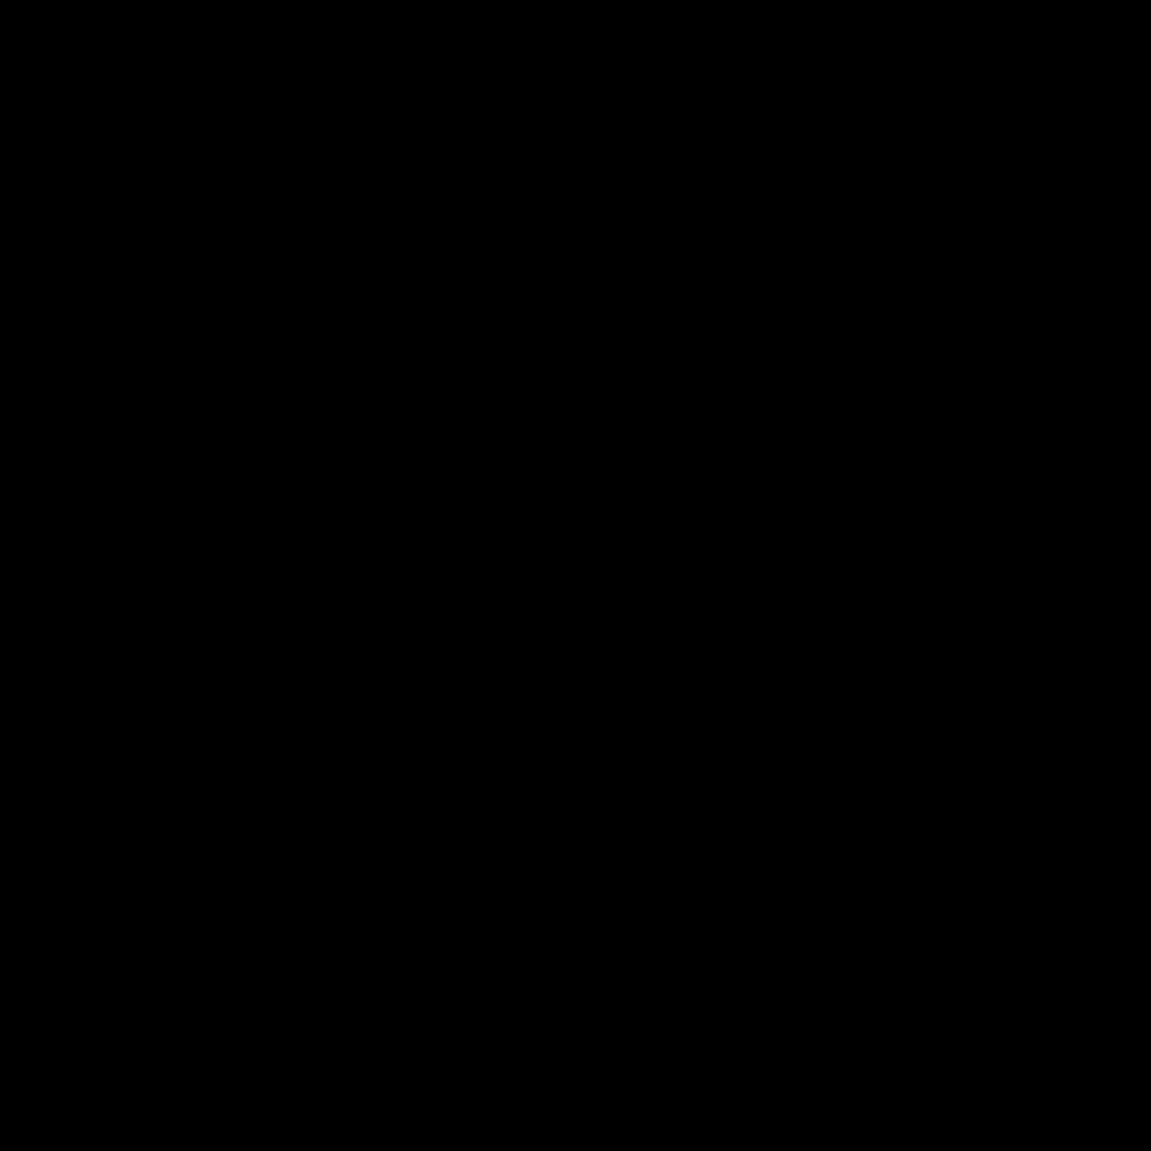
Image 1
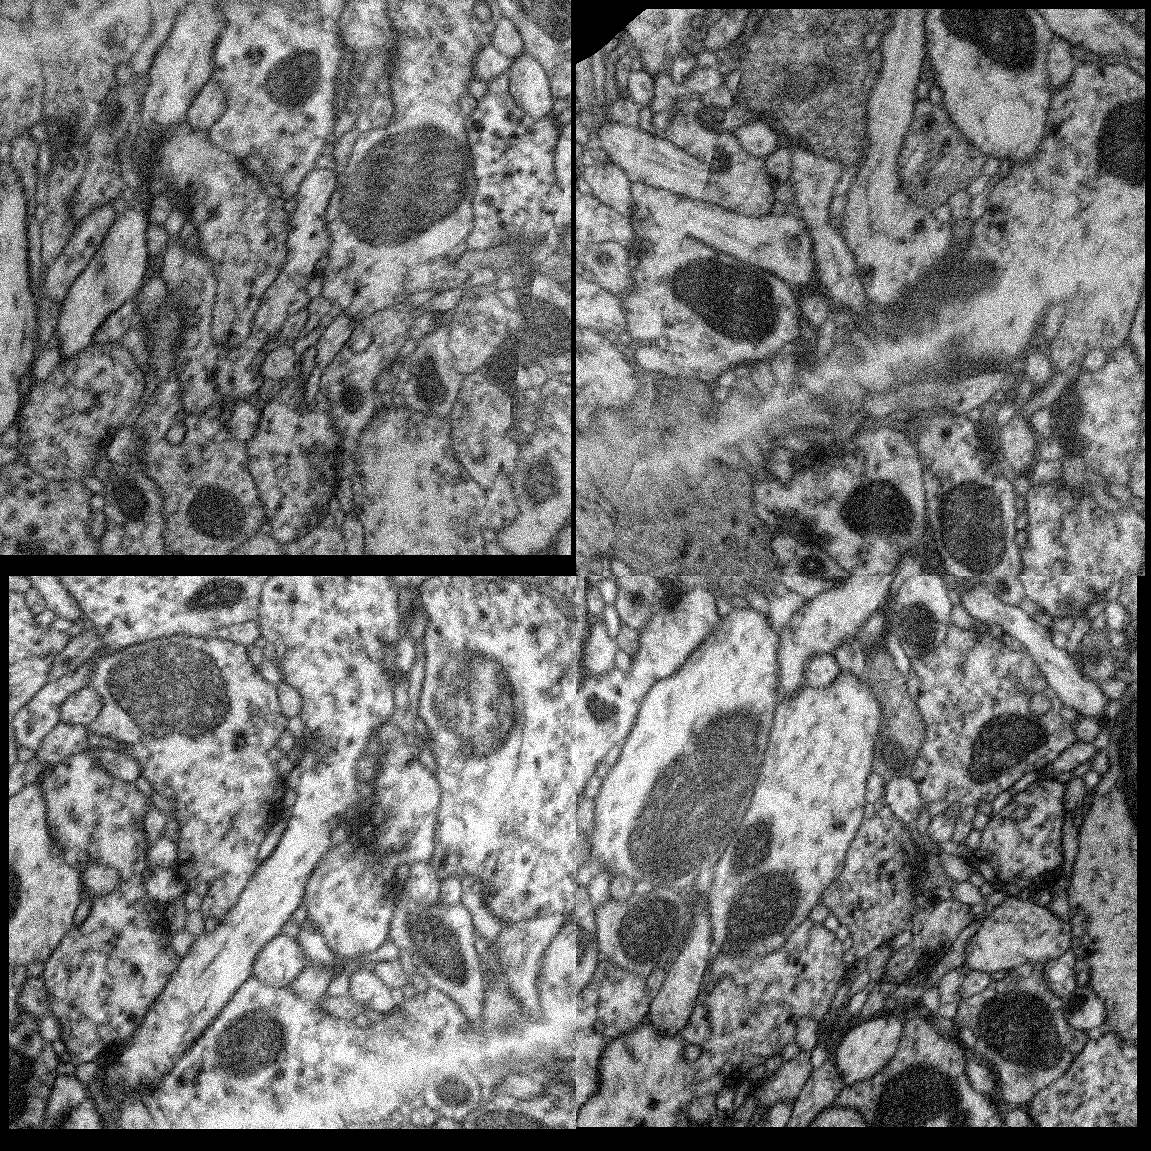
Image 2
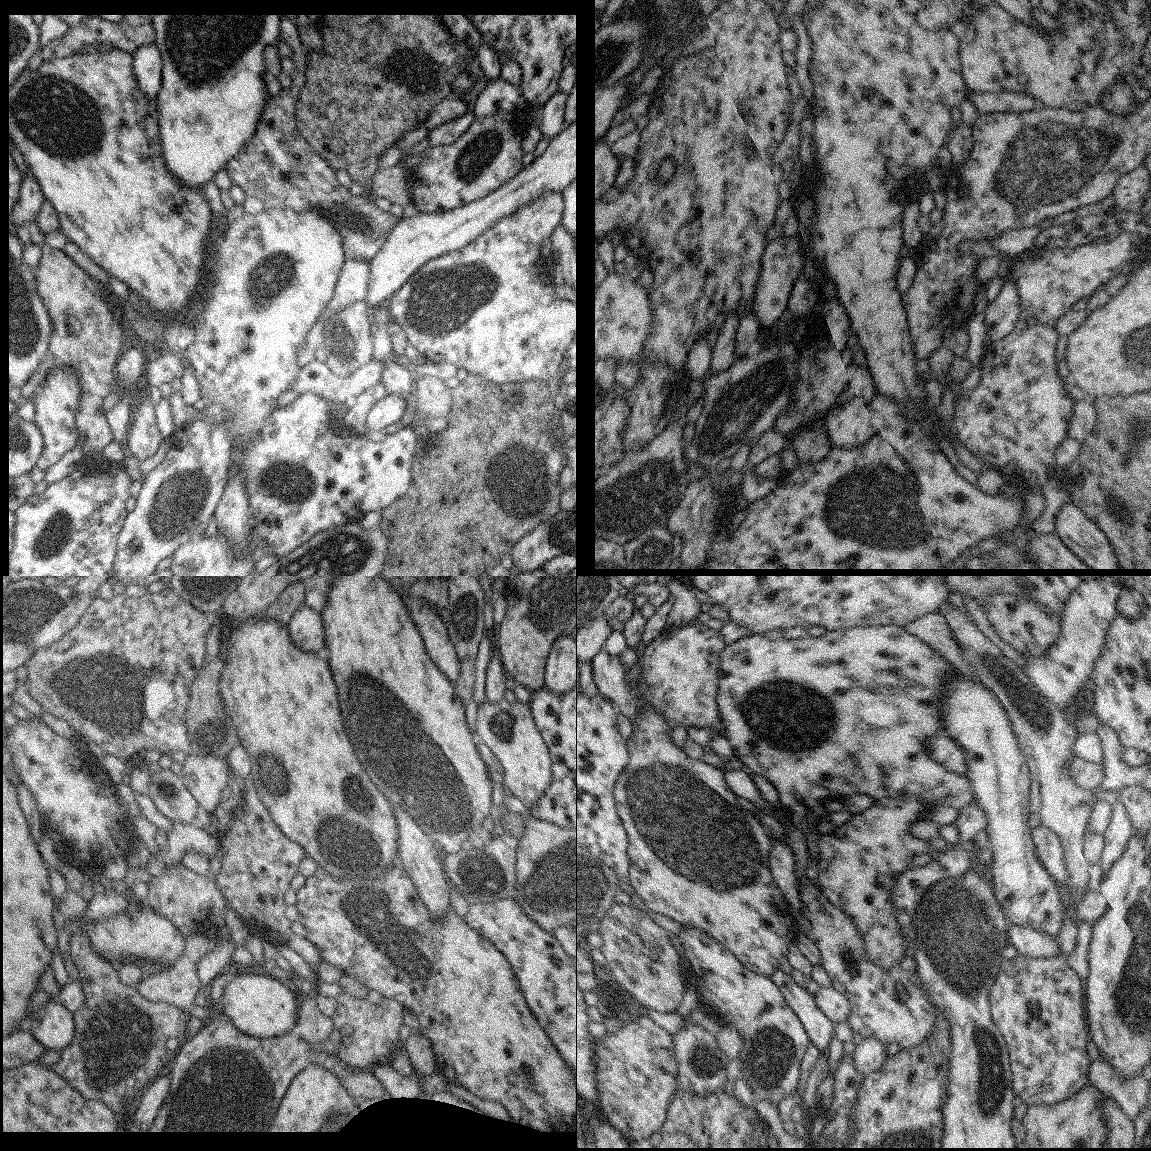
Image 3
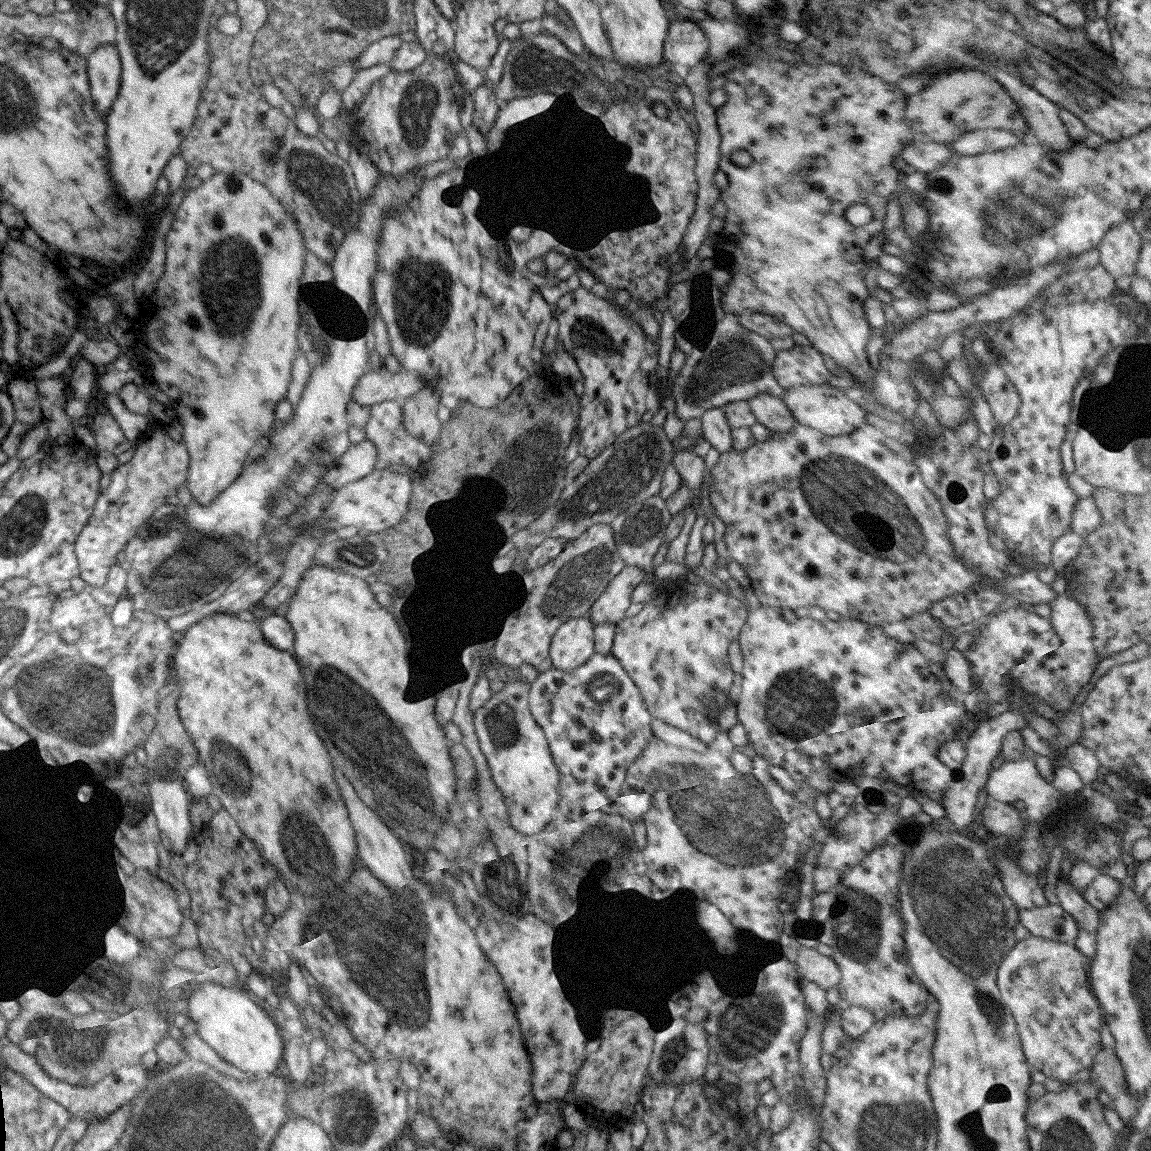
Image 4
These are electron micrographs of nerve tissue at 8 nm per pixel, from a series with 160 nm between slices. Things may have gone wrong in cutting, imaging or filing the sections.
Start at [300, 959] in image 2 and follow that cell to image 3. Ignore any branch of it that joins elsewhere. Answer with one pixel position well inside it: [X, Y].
[857, 422]

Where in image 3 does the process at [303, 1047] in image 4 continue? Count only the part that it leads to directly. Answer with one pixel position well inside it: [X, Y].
[310, 1023]

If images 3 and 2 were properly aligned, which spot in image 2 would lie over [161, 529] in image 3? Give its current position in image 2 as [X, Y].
[992, 556]

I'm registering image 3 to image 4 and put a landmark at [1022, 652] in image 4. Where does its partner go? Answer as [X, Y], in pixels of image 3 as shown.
[1030, 590]

